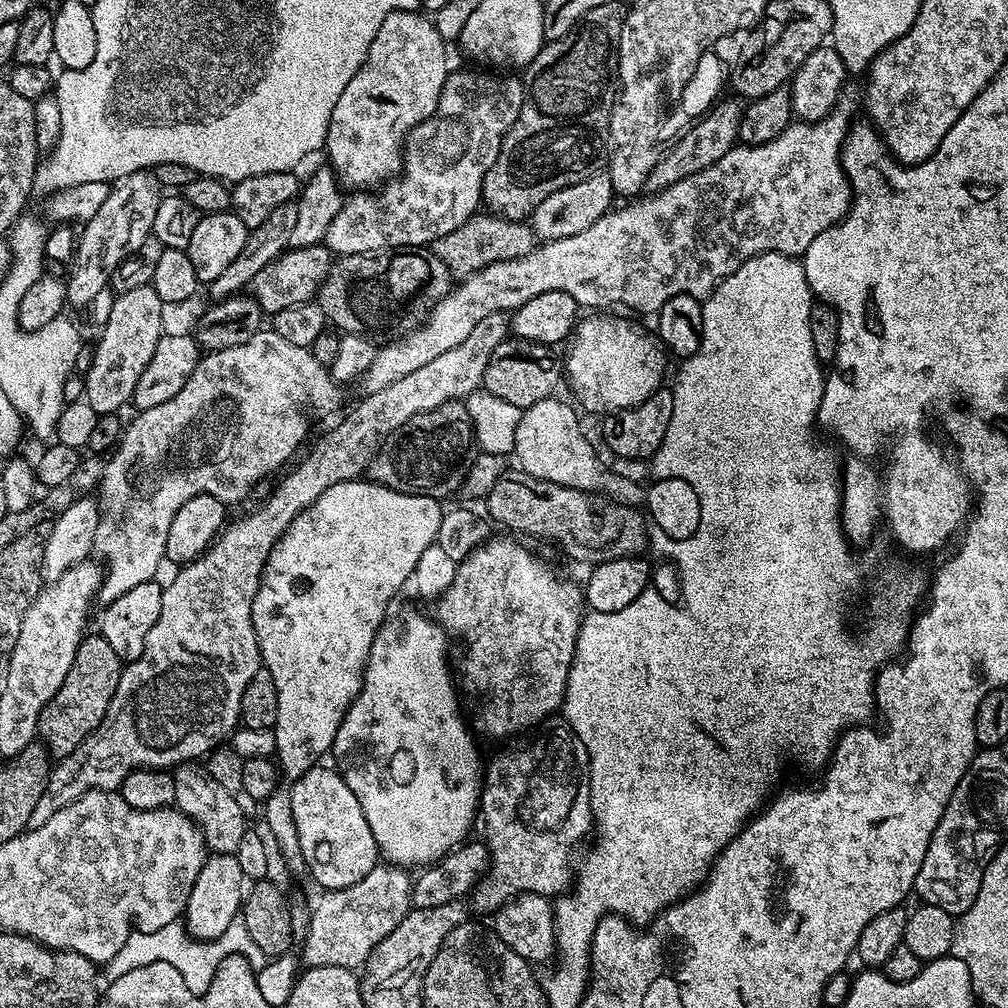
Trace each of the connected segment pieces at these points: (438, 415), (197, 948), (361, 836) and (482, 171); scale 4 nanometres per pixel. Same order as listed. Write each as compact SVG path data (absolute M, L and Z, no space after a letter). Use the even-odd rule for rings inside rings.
M448 400L429 412L418 414L406 422L387 437L376 451L376 457L368 464L367 479L374 484L381 484L395 492L410 494L411 496L432 496L435 500L443 501L444 496L451 492L461 491L466 475L465 465L456 464L468 452L468 447L473 447L472 419L467 407L459 400Z
M181 921L167 923L166 926L152 932L133 931L130 938L123 943L122 949L118 950L118 954L106 965L106 972L109 974L108 978L113 981L126 972L148 966L152 962L168 962L179 970L180 976L191 992L203 995L209 988L223 958L241 953L240 936L242 940L242 928L236 922L231 925L227 933L211 941L193 939Z
M317 766L306 774L296 776L290 789L307 875L312 875L321 884L321 889L331 890L362 882L362 878L376 868L378 853L374 834L370 834L370 822L366 822L362 806L358 806L358 798L354 798L354 790L346 786L335 767L324 767Z
M474 70L449 71L438 105L442 105L442 110L450 120L444 120L442 126L436 128L434 134L438 136L432 136L432 140L428 140L432 144L411 144L409 140L404 141L404 166L399 178L385 183L375 194L352 194L345 199L342 210L338 210L338 218L334 218L330 230L324 235L323 243L327 244L328 249L337 257L342 257L397 248L422 248L450 234L450 230L458 230L462 222L477 215L479 208L476 207L481 207L482 204L486 174L490 166L494 166L504 135L510 130L510 126L514 126L524 105L526 84L521 77L519 80L516 76L519 75L500 74L498 86L492 82L492 77L489 80L474 78ZM446 132L456 134L456 138L446 140L446 136L440 136Z

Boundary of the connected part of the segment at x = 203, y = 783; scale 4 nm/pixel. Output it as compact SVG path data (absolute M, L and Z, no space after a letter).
M196 762L181 764L172 772L174 778L175 807L185 812L194 820L204 835L204 843L213 853L235 853L238 842L242 842L242 834L246 830L244 816L246 809L238 806L238 802L214 778L208 775L207 767Z

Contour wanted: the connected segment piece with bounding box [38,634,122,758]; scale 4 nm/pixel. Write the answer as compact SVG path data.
M99 634L85 635L84 641L74 654L74 666L70 666L70 674L66 674L66 682L62 682L58 694L54 694L54 698L50 698L50 702L40 715L38 736L53 757L63 758L71 754L100 725L110 706L110 698L114 698L114 690L118 690L118 678L121 671L122 661L118 658L118 654L114 654L110 642L106 642Z

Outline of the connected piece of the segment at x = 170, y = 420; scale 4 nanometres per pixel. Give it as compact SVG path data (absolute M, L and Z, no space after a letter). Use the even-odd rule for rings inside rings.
M261 330L244 345L209 351L207 354L201 355L194 374L190 374L186 386L182 386L182 390L178 390L178 394L174 394L174 398L170 398L170 402L162 402L162 406L154 406L145 412L137 411L136 417L130 422L127 421L119 443L116 444L111 455L107 457L105 476L98 487L98 503L101 514L92 546L95 555L97 557L100 555L99 559L106 565L106 575L98 593L99 603L105 605L114 602L114 598L122 598L122 594L126 594L126 590L134 590L134 586L147 580L156 580L158 576L156 571L159 570L160 564L165 563L166 534L170 534L170 522L174 522L174 516L178 514L178 510L182 510L182 506L186 506L186 502L190 502L198 494L210 494L221 500L225 506L232 506L239 500L246 499L251 494L252 487L263 476L278 471L295 454L296 447L303 442L304 435L308 432L308 408L312 412L334 411L340 404L340 388L341 385L332 377L329 365L318 362L318 358L314 358L312 351L302 346L294 346L294 342L286 342L286 338L282 338L277 332Z

